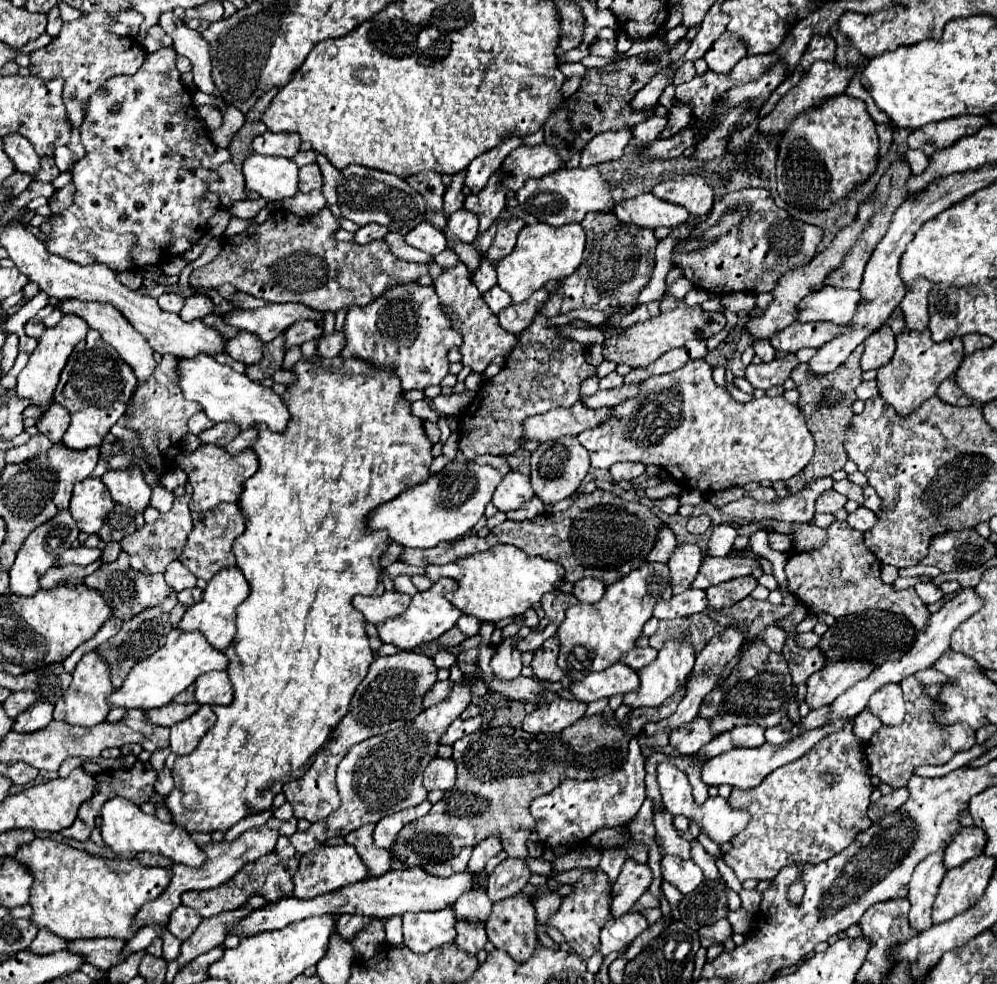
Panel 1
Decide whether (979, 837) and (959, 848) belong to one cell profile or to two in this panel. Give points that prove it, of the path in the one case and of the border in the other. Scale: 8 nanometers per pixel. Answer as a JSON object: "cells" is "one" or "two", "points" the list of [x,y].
{"cells":"one","points":[[964,854]]}

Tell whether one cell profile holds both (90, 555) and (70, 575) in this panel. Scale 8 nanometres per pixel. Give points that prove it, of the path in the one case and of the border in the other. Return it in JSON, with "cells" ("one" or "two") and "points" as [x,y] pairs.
{"cells":"two","points":[[58,564],[77,565],[85,567],[100,559]]}

